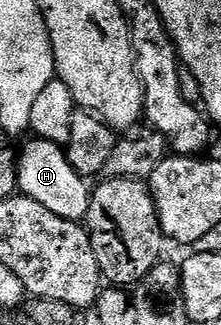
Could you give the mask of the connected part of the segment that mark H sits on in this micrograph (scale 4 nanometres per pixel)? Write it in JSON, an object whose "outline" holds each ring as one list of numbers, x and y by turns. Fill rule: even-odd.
{"outline":[[34,137,21,149,18,162,19,192,47,207,54,215,60,215,66,221,85,220,91,194,87,185,87,180,72,168,63,146]]}

